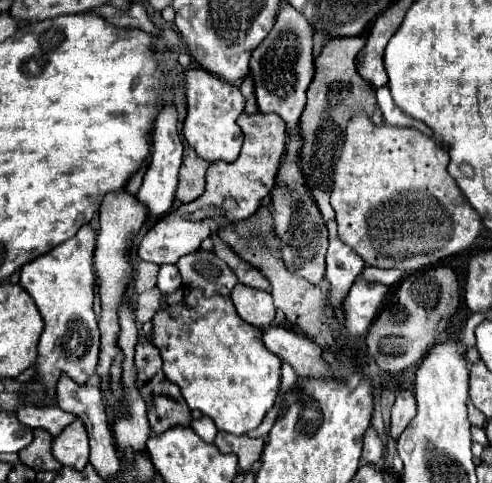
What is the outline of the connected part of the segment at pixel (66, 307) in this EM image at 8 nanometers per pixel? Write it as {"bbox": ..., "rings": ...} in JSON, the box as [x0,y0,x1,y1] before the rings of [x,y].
{"bbox":[20,222,100,404],"rings":[[[86,222],[74,238],[66,240],[66,244],[58,244],[58,248],[50,250],[48,254],[24,264],[20,272],[20,286],[34,298],[44,320],[44,332],[38,344],[36,378],[40,378],[48,388],[46,404],[54,402],[54,388],[62,372],[70,374],[70,378],[76,382],[86,382],[96,372],[100,332],[92,310],[96,282],[92,268],[94,244],[96,232],[92,224]]]}

